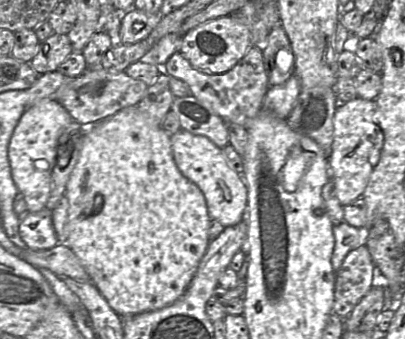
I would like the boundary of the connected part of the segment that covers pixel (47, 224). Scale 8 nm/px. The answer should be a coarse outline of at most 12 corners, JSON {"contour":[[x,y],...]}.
{"contour":[[26,212],[19,234],[31,250],[59,243],[51,212]]}

